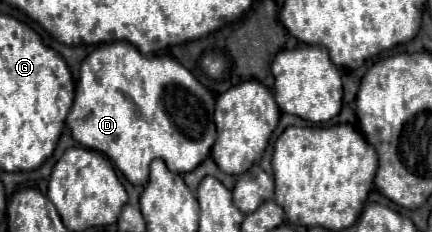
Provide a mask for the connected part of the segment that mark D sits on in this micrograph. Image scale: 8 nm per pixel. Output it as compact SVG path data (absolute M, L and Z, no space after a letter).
M108 42L108 44L102 44L100 48L96 48L84 62L82 62L82 68L80 68L79 78L76 83L75 97L72 104L72 110L66 118L66 124L74 136L76 142L80 142L84 148L90 148L90 150L96 150L96 152L102 152L104 156L108 156L112 160L112 164L126 176L126 180L130 184L140 184L144 186L148 182L148 176L150 176L150 162L154 158L162 158L168 166L170 172L176 172L176 174L186 174L186 172L192 172L200 162L204 162L208 156L210 156L210 150L214 146L214 140L216 140L216 126L214 126L214 96L210 94L208 88L204 88L192 74L190 70L186 70L176 58L172 56L144 56L138 52L136 46L132 46L130 42Z

